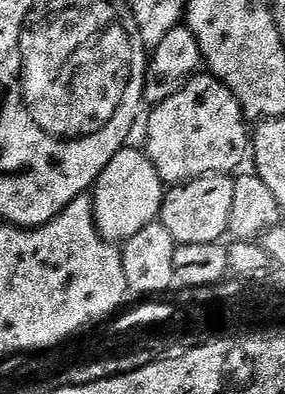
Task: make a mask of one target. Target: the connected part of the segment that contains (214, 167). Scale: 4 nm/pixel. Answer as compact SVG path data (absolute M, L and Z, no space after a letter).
M194 76L178 93L168 94L165 102L156 106L149 117L148 164L162 182L173 187L213 173L232 174L232 169L240 167L241 160L244 157L246 160L251 149L241 105L216 77L204 76Z

